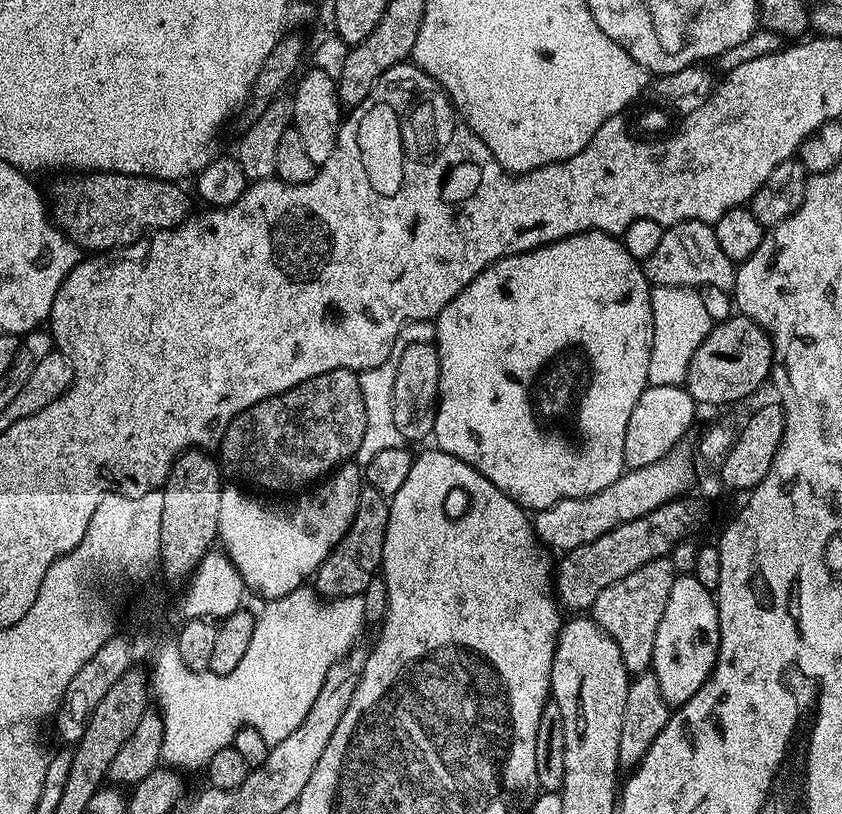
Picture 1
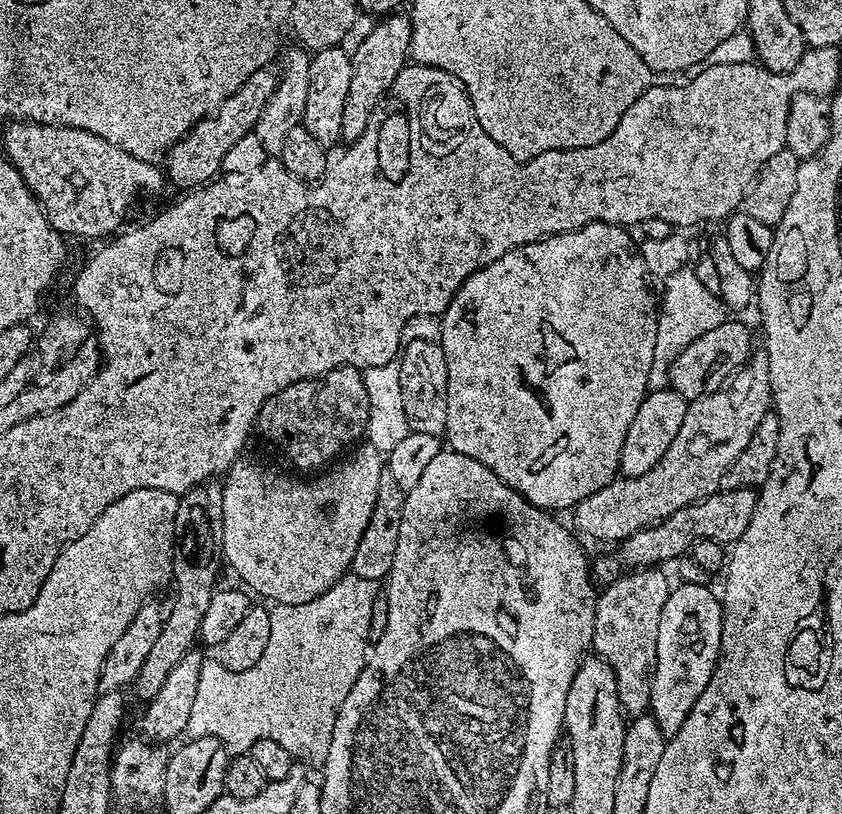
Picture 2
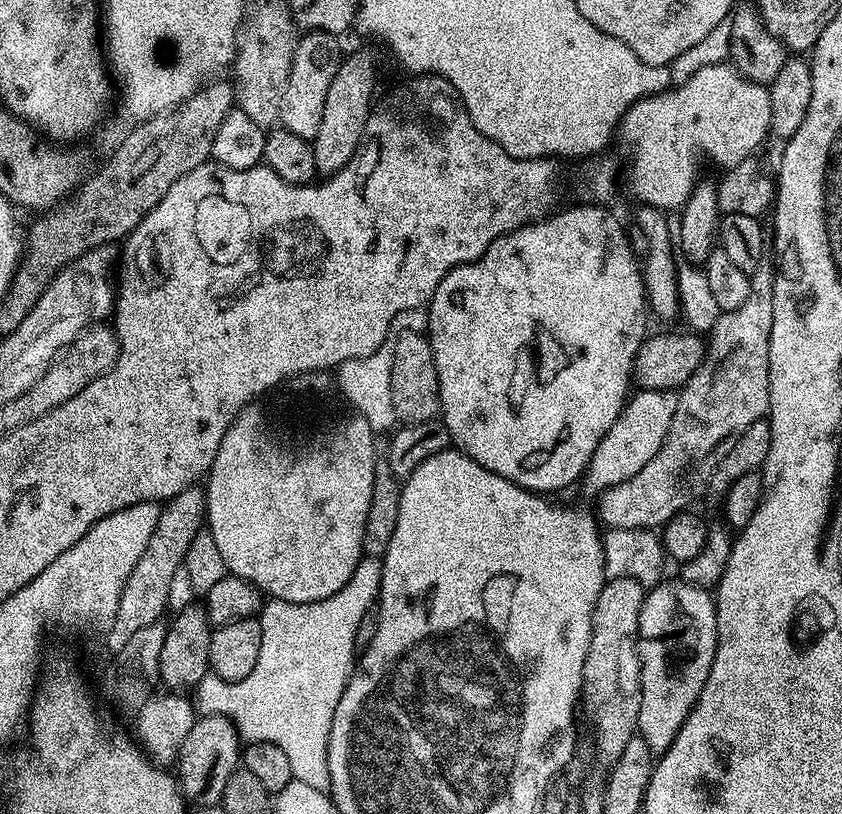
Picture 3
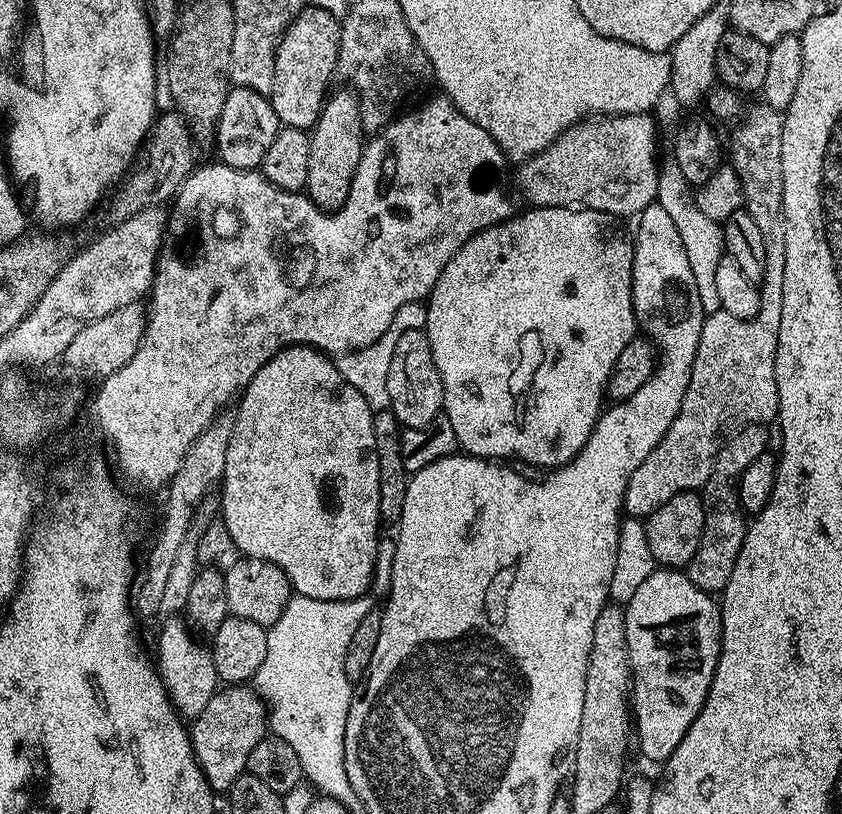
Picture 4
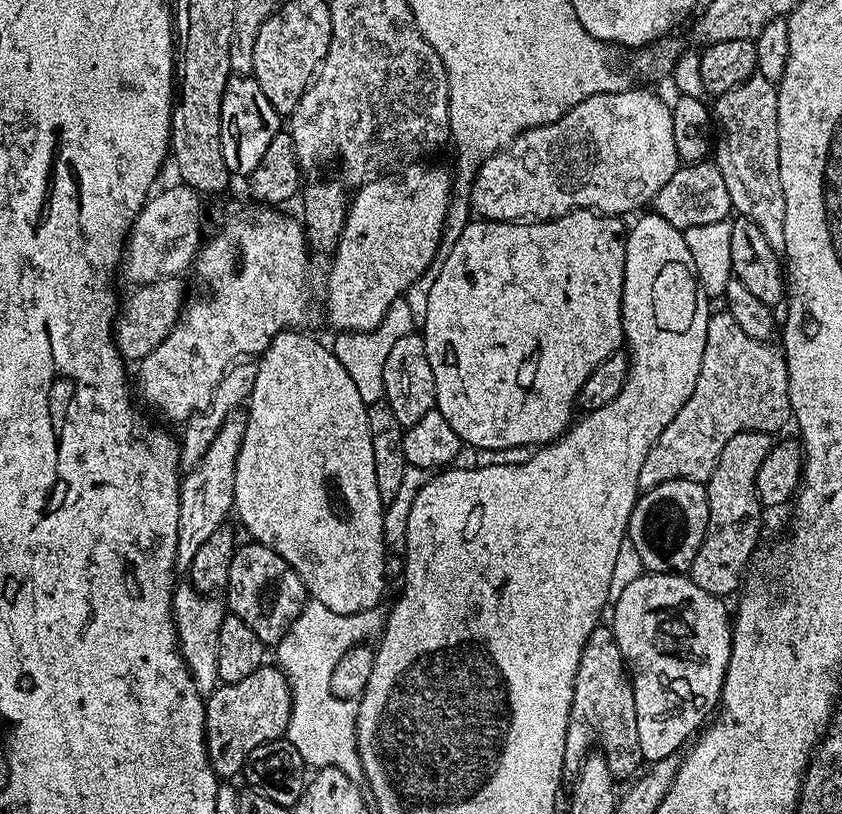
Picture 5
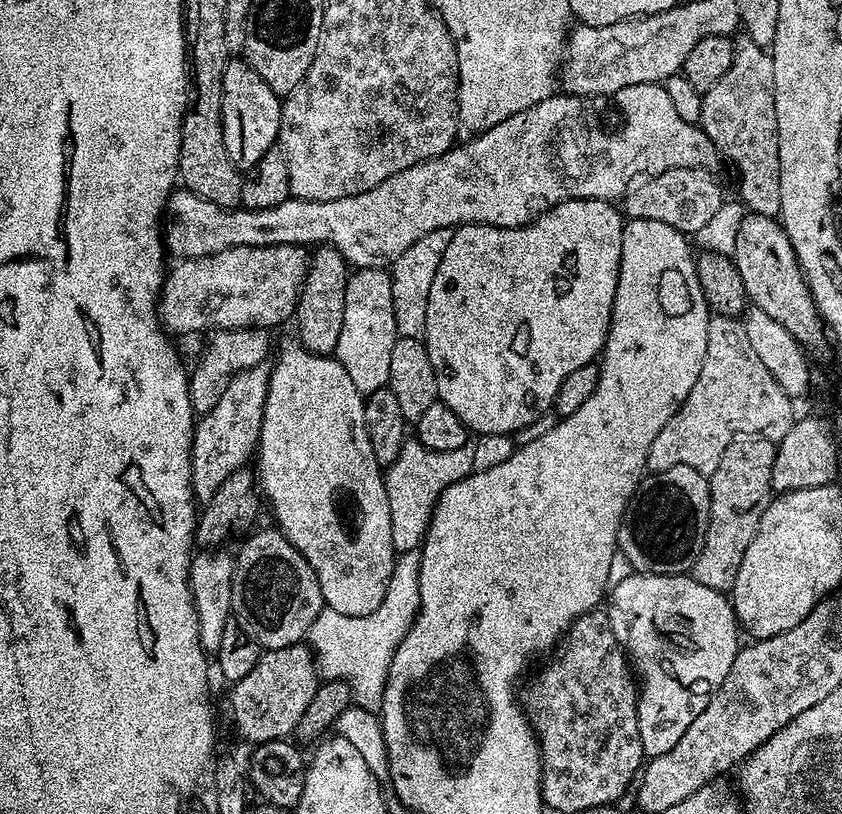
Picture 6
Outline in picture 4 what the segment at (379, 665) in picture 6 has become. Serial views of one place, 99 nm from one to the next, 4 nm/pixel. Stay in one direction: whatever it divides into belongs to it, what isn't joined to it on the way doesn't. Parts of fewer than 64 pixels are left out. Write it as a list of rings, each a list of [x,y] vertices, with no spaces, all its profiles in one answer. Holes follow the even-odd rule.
[[[293,595],[278,622],[268,628],[266,658],[254,677],[254,691],[266,705],[271,735],[290,742],[302,762],[304,780],[320,794],[331,793],[332,783],[344,780],[346,714],[354,699],[353,685],[344,672],[344,655],[358,622],[373,611],[370,597],[319,600]]]

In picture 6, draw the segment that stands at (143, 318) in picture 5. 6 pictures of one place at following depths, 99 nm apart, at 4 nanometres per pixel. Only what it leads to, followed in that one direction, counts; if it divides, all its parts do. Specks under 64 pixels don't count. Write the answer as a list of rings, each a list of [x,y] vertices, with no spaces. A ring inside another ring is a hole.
[[[275,244],[251,248],[234,246],[218,254],[202,258],[181,260],[171,265],[165,275],[164,284],[158,293],[158,315],[165,332],[184,336],[187,332],[207,330],[239,330],[241,328],[263,328],[272,330],[275,324],[293,319],[296,304],[300,300],[300,291],[308,273],[310,252],[299,244]]]

